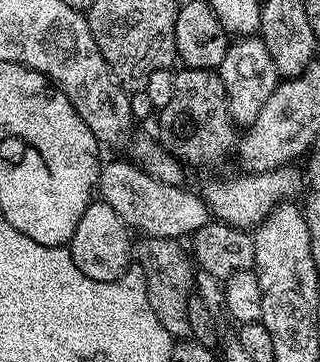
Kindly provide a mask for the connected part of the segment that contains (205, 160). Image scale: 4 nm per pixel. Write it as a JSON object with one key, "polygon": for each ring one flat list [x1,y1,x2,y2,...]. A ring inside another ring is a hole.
{"polygon":[[179,69,174,75,172,100,168,100,157,117,157,141,187,167,214,166,229,150,231,153,235,149,236,123,228,112,224,84,215,71]]}

